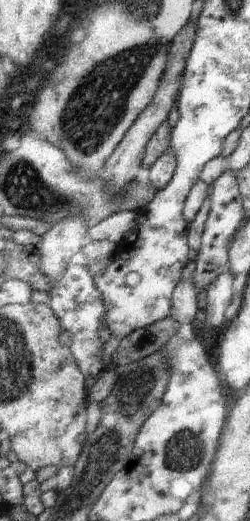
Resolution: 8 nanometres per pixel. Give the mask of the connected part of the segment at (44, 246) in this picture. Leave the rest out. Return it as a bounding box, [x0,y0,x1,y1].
[37,216,88,280]

